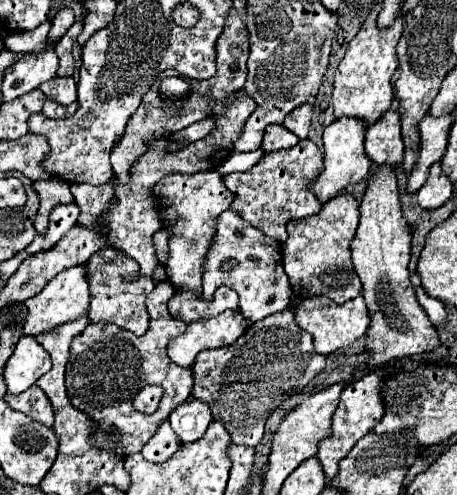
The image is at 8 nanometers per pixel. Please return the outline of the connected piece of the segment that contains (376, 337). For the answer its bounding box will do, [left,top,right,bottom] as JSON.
[351,165,439,365]

